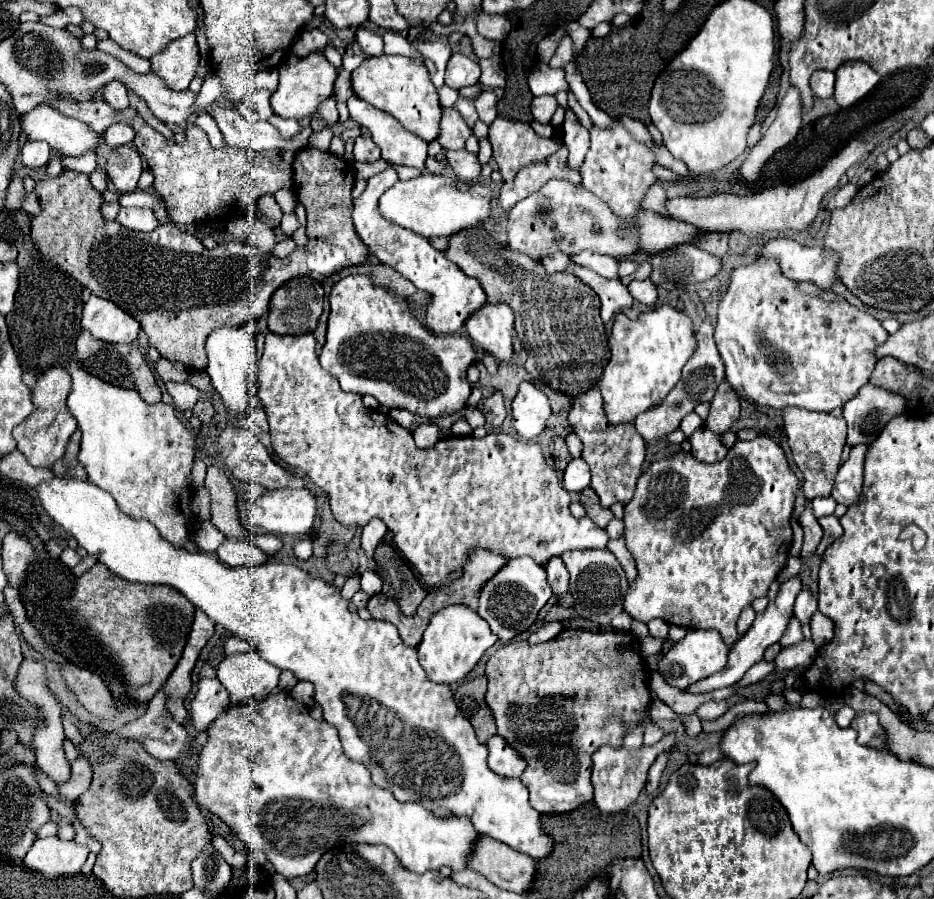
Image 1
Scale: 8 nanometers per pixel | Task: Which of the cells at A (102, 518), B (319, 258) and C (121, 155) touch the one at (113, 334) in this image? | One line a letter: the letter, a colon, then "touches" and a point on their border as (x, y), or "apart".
A: apart
B: touches (119, 307)
C: apart

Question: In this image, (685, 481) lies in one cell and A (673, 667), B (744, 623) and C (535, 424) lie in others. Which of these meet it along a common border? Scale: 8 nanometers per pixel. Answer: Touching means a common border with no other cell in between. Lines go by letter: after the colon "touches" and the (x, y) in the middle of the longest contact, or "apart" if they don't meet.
A: touches (713, 629)
B: touches (738, 617)
C: apart

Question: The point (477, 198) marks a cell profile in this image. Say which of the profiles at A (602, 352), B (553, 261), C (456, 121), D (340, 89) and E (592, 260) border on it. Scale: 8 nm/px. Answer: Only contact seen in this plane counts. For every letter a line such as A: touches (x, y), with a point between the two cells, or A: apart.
A: touches (465, 228)
B: apart
C: apart
D: apart
E: apart

